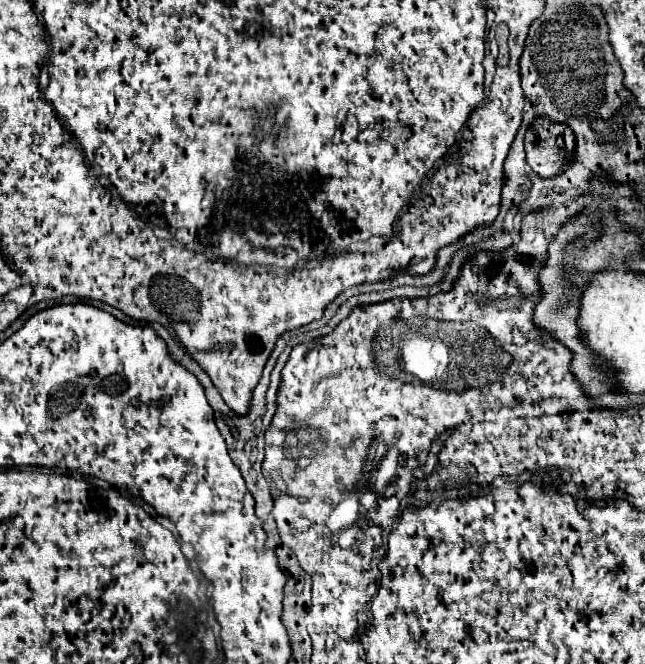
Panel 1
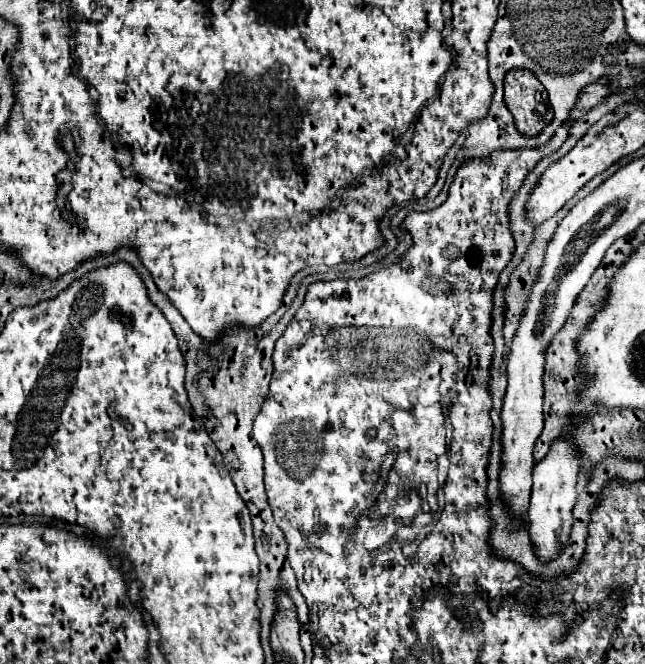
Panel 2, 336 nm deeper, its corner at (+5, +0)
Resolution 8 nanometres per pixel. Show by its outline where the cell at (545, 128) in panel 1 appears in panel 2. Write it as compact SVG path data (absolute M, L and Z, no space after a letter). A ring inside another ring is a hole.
M511 70L511 74L505 76L505 104L515 118L515 126L519 130L519 134L523 134L523 136L541 134L543 128L553 120L553 110L547 102L547 90L527 70Z

